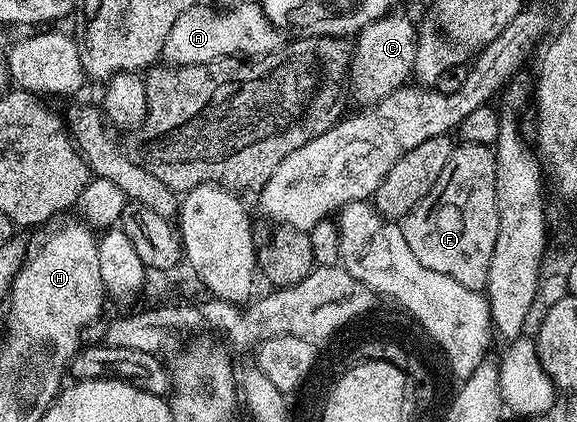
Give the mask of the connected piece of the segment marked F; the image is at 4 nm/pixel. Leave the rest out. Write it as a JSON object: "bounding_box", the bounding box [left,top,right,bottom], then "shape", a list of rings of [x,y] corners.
{"bounding_box":[401,143,499,292],"shape":[[[458,143],[443,167],[435,186],[418,202],[401,224],[403,238],[415,253],[415,258],[427,266],[427,270],[439,270],[447,278],[455,278],[467,290],[485,292],[489,283],[491,254],[495,254],[495,238],[499,238],[499,202],[495,194],[495,166],[497,153],[490,145]]]}

